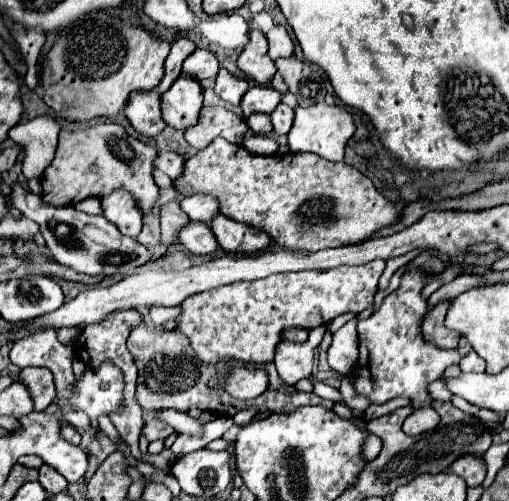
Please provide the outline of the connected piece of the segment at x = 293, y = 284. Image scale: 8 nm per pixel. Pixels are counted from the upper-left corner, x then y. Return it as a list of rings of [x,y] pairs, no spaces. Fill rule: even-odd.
[[[371,260],[361,266],[339,266],[327,272],[305,270],[305,272],[285,272],[273,274],[253,282],[235,282],[225,284],[215,290],[199,292],[189,296],[181,306],[183,314],[177,320],[177,328],[189,338],[197,356],[207,364],[217,364],[223,358],[235,358],[245,364],[261,364],[271,362],[275,354],[275,346],[279,344],[279,336],[285,328],[315,328],[325,326],[333,318],[345,312],[363,312],[373,304],[373,296],[377,292],[379,276],[385,268],[385,260]]]

